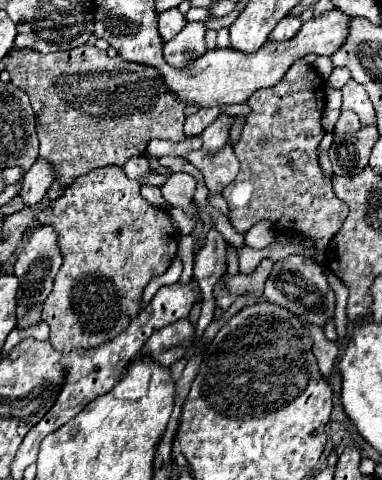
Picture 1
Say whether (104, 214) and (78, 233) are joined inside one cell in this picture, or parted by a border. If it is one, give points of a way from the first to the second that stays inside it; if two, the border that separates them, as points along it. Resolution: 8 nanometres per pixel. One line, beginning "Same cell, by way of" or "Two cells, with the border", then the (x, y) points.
Same cell, by way of (98, 226)

